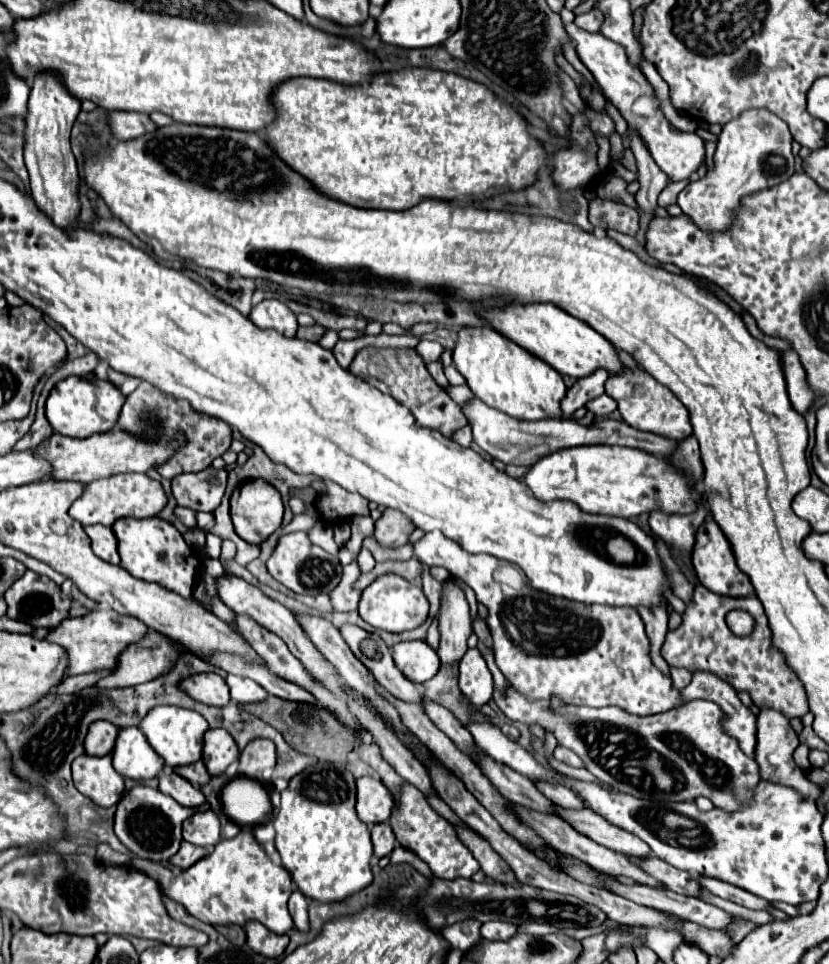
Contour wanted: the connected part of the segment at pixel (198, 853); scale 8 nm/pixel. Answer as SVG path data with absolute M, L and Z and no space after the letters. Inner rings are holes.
M182 842L182 844L180 844L180 850L170 858L170 862L172 862L176 868L186 870L186 868L190 868L192 864L196 864L200 858L204 858L206 854L210 854L208 848L194 846L194 844L188 844L188 842Z

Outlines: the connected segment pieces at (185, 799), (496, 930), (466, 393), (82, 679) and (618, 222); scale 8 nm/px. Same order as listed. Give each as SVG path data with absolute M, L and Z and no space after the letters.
M164 770L158 776L158 780L160 780L160 792L172 796L182 806L198 808L198 806L202 806L206 802L206 798L200 792L200 788L192 786L186 778L178 776L174 770Z
M486 922L480 928L484 940L506 940L516 934L516 926L510 922Z
M467 384L448 386L445 390L448 395L461 407L463 407L470 399L474 397L474 394Z
M94 670L94 672L88 672L88 674L80 674L80 676L68 676L62 680L62 684L58 684L58 688L54 692L62 694L62 692L74 692L74 690L82 690L86 686L94 686L96 682L100 682L102 678L110 676L112 672L110 670Z
M594 198L590 202L588 220L596 228L616 230L622 234L634 236L638 230L638 212L628 206L618 206L616 202L606 202L602 198Z

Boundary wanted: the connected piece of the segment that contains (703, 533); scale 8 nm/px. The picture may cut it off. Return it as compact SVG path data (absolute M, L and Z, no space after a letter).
M706 520L696 532L696 544L692 550L692 564L694 564L694 570L696 570L700 584L716 594L722 594L722 596L750 596L750 594L754 594L754 588L750 584L748 576L738 568L736 558L730 550L730 544L714 520Z

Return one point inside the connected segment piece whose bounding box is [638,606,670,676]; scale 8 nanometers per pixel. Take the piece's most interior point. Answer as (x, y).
(656, 621)

